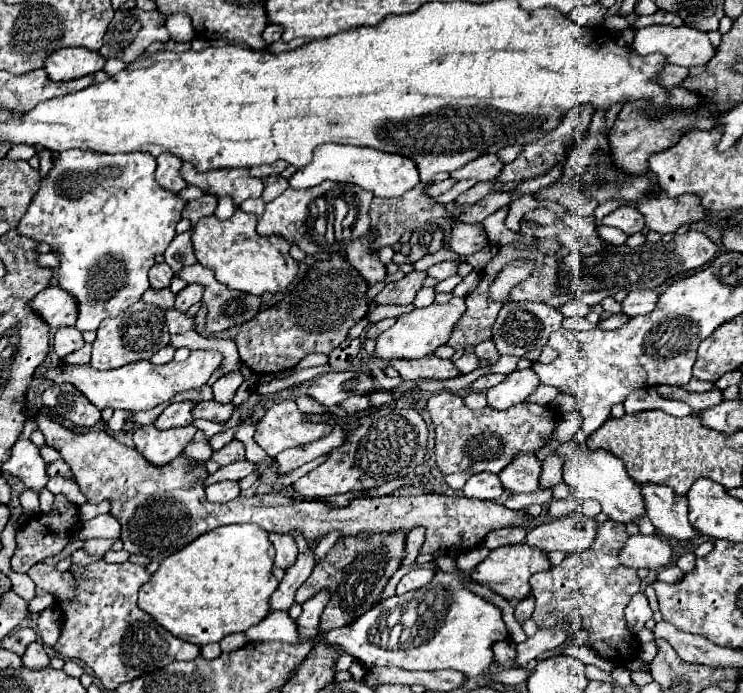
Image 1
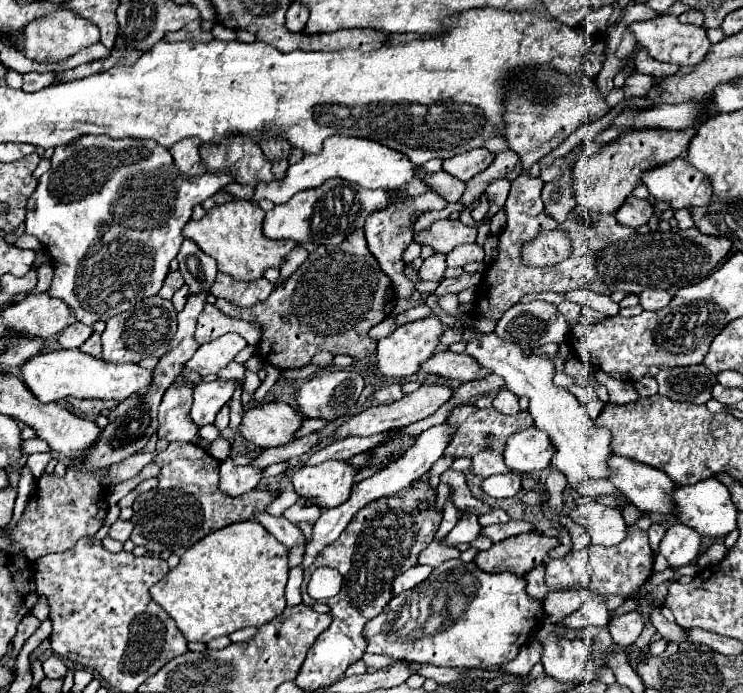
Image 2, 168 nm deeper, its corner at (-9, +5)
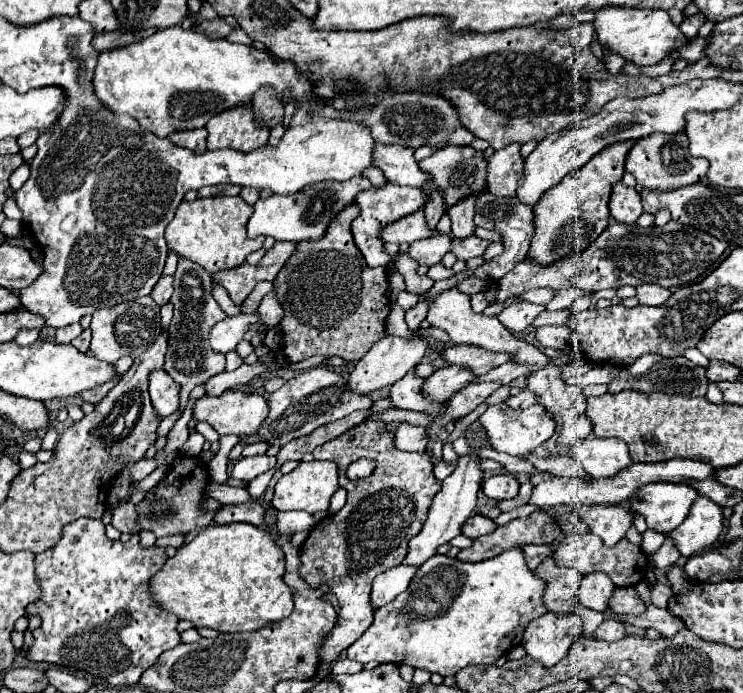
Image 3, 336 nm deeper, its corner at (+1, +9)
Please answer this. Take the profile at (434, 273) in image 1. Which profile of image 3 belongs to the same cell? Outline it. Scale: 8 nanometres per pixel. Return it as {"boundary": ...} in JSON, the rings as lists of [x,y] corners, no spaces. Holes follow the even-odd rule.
{"boundary":[[[474,235],[464,237],[464,239],[454,237],[454,239],[452,239],[450,253],[454,253],[454,255],[456,255],[458,259],[462,259],[462,261],[468,261],[468,259],[472,259],[472,257],[480,257],[486,247],[488,247],[488,241],[478,239],[478,237],[474,237]]]}

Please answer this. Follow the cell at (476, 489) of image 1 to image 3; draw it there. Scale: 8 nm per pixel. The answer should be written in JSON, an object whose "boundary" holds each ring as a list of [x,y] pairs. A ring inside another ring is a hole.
{"boundary":[[[498,473],[498,475],[492,475],[492,477],[488,477],[484,481],[482,491],[484,491],[486,497],[500,501],[500,499],[516,497],[518,495],[518,487],[520,487],[520,483],[518,483],[518,479],[514,475]]]}

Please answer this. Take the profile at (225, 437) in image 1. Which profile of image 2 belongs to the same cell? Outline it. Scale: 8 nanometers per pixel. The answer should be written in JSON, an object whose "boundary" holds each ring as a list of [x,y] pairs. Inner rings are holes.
{"boundary":[[[218,437],[210,445],[210,455],[219,461],[229,458],[231,453],[231,444],[228,440]]]}

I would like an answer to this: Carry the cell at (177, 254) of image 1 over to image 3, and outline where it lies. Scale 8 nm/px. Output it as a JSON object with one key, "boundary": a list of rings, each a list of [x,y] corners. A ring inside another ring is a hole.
{"boundary":[[[180,257],[178,267],[174,273],[174,295],[172,295],[172,305],[174,305],[174,317],[170,323],[170,339],[168,339],[168,355],[164,363],[164,371],[182,387],[182,399],[188,403],[188,395],[196,385],[206,383],[212,375],[224,371],[224,355],[214,353],[208,347],[208,335],[210,329],[226,319],[226,313],[220,309],[220,305],[212,299],[212,277],[204,267],[196,265],[190,259]]]}

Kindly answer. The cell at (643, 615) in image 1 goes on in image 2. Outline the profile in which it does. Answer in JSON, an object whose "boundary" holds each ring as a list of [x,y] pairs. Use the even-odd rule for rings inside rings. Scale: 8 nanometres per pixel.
{"boundary":[[[630,611],[626,615],[614,615],[608,623],[608,629],[616,645],[630,647],[644,629],[644,617],[638,611]]]}

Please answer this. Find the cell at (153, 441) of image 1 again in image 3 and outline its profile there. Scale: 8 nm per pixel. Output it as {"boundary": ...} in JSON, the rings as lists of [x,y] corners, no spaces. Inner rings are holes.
{"boundary":[[[164,369],[154,371],[150,375],[150,399],[160,419],[166,419],[180,409],[180,385]]]}

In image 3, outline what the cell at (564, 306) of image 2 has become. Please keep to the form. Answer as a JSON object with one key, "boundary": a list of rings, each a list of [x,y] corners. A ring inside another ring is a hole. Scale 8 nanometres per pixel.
{"boundary":[[[570,287],[570,289],[560,289],[556,291],[554,299],[546,305],[548,311],[558,311],[558,309],[568,309],[574,299],[578,299],[584,291],[580,287]]]}

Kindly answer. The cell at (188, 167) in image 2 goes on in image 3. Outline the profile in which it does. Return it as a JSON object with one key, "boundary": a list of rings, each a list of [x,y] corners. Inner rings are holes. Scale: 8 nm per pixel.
{"boundary":[[[196,129],[196,131],[180,131],[176,135],[170,135],[168,139],[176,145],[176,147],[184,147],[190,151],[196,151],[198,155],[206,151],[206,129]]]}

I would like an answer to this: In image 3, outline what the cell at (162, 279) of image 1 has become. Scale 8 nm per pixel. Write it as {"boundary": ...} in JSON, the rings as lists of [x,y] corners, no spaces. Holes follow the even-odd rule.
{"boundary":[[[162,275],[150,295],[152,295],[152,299],[154,299],[158,305],[168,303],[168,301],[170,301],[170,295],[172,295],[172,277],[170,277],[170,275]]]}

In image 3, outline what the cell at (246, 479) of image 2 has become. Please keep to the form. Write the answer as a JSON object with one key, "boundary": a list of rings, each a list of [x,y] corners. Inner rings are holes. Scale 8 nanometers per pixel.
{"boundary":[[[258,455],[258,457],[242,457],[232,467],[232,479],[240,481],[252,481],[256,475],[266,473],[276,465],[276,457]]]}

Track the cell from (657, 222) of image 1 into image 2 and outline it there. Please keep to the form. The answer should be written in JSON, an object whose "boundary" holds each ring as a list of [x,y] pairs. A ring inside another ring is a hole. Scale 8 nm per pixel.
{"boundary":[[[684,155],[644,171],[642,183],[656,201],[666,201],[672,205],[672,209],[684,209],[692,205],[704,207],[712,201],[710,179],[706,179],[706,175],[702,175],[696,167],[690,167]]]}

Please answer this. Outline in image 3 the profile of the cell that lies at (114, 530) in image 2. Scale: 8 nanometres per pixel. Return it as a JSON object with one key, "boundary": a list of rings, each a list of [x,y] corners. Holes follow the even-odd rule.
{"boundary":[[[122,501],[122,503],[116,507],[116,511],[114,511],[112,525],[114,525],[120,533],[136,533],[138,527],[136,527],[136,509],[134,509],[134,505]]]}

